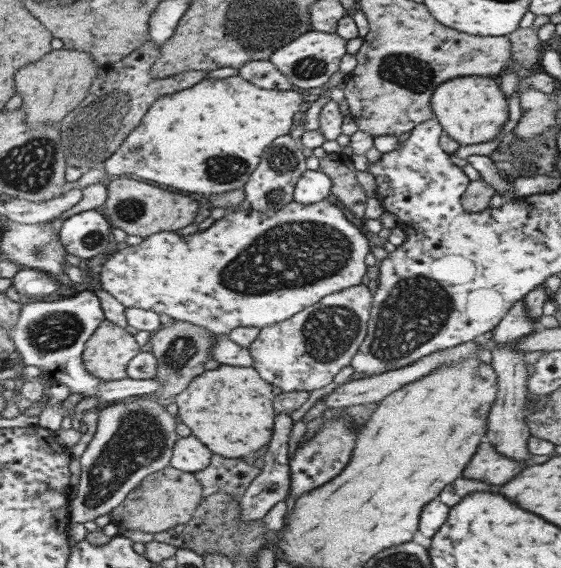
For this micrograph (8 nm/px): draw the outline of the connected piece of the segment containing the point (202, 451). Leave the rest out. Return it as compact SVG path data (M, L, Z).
M190 435L180 439L177 447L174 447L171 466L196 475L210 465L213 455L200 439Z

